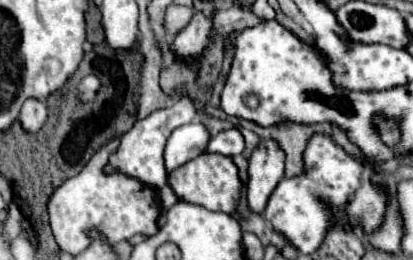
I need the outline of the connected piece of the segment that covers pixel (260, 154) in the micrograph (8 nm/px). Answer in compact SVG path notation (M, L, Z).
M262 141L252 153L246 181L246 203L252 213L262 213L274 187L284 177L284 153L274 141Z

